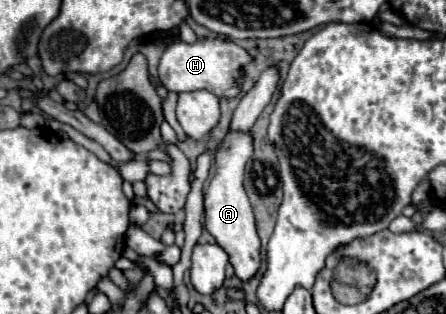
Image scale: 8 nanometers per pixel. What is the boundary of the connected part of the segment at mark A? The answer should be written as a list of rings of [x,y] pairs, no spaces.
[[[228,131],[222,143],[216,147],[214,163],[216,173],[204,193],[204,229],[216,239],[216,243],[228,253],[230,263],[240,281],[250,279],[260,267],[260,237],[256,237],[256,223],[250,201],[242,187],[244,167],[254,153],[254,139],[250,131]]]

